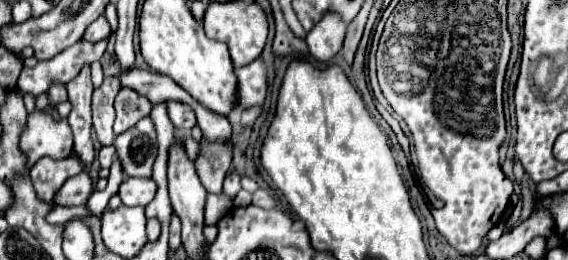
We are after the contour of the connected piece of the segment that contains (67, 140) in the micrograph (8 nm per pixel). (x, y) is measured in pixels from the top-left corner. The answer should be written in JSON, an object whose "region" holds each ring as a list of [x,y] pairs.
{"region":[[[35,110],[27,116],[27,128],[21,136],[21,150],[27,154],[29,166],[43,156],[51,156],[55,160],[67,158],[73,150],[73,134],[67,120],[61,120],[51,112]]]}

